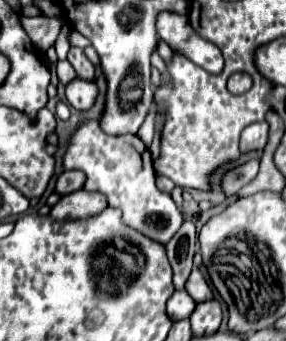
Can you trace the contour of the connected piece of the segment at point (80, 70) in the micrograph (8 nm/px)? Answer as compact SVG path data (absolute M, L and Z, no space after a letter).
M71 48L67 60L69 60L71 66L75 68L77 78L81 78L81 80L93 80L93 72L95 72L95 68L93 68L93 64L85 58L83 50L79 50L79 48Z

